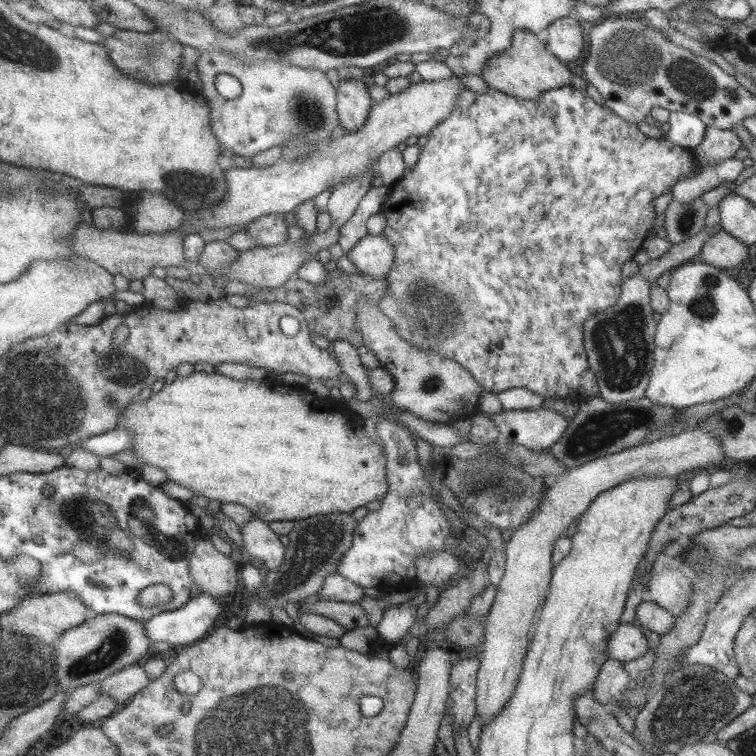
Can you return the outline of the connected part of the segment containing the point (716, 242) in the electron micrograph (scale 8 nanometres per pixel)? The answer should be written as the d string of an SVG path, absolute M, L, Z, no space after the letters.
M721 230L707 238L699 255L703 263L725 270L741 264L747 258L747 252L748 246Z

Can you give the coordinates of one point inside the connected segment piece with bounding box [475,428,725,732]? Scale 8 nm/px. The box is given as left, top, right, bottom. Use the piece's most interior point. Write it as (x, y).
(527, 571)

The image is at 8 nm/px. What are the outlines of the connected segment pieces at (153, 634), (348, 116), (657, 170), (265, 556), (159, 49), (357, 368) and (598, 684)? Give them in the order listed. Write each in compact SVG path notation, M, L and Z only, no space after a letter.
M195 592L180 608L155 614L143 623L150 650L157 641L167 643L173 650L177 645L203 639L209 626L221 615L221 606L217 597Z
M341 79L336 88L336 114L339 118L339 133L350 134L360 128L371 109L372 101L365 84L357 79Z
M570 84L545 90L533 101L508 96L495 89L479 94L463 88L449 116L437 124L426 138L427 143L420 149L415 166L406 168L401 179L387 189L388 194L379 208L387 221L382 236L395 252L393 266L383 278L387 281L387 290L377 304L379 311L391 319L395 333L399 333L401 339L423 351L435 351L453 360L469 371L485 391L498 393L509 388L525 388L543 398L569 399L578 404L599 395L596 377L587 366L581 346L583 320L617 302L622 283L621 266L643 247L647 232L654 224L655 210L651 202L669 192L677 182L693 179L698 174L691 150L644 136L636 125L628 124L609 108L599 106L586 91Z
M253 518L240 527L241 538L248 556L261 560L267 570L275 570L284 558L285 547L265 521Z
M115 29L111 36L105 36L104 40L97 43L101 43L105 47L109 59L115 63L115 67L121 73L125 73L125 75L138 81L173 83L175 76L177 76L177 68L181 64L182 44L159 30L140 33L132 30Z
M337 339L331 344L331 352L333 352L333 358L337 361L337 364L341 366L344 381L355 385L356 392L353 399L364 402L373 398L375 392L371 389L367 369L361 364L357 349L346 340Z
M608 658L601 664L599 674L589 692L591 692L593 700L607 707L607 704L620 701L622 692L630 684L631 679L623 670L623 662Z

